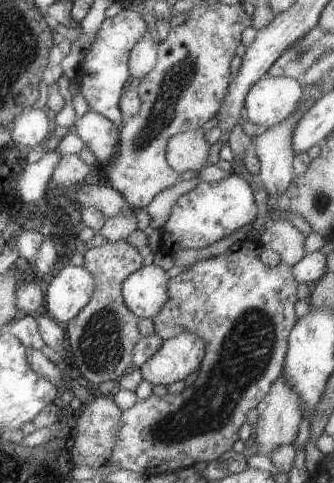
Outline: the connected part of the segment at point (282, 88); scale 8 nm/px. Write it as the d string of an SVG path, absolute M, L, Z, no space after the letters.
M262 75L243 100L247 121L260 131L278 124L296 109L300 94L300 80Z

